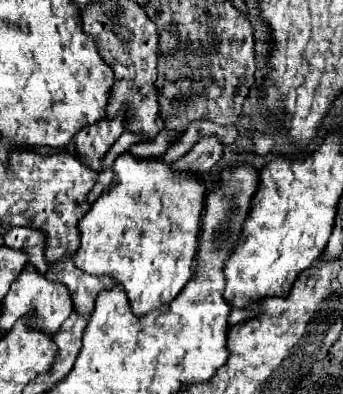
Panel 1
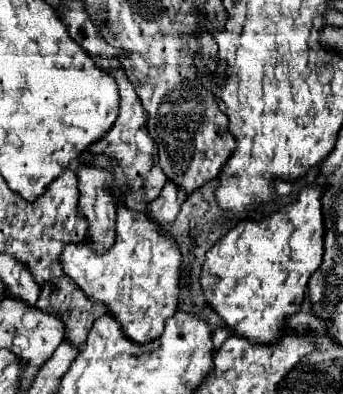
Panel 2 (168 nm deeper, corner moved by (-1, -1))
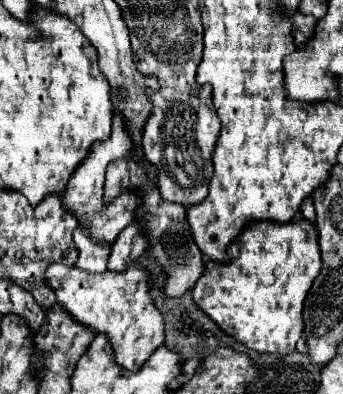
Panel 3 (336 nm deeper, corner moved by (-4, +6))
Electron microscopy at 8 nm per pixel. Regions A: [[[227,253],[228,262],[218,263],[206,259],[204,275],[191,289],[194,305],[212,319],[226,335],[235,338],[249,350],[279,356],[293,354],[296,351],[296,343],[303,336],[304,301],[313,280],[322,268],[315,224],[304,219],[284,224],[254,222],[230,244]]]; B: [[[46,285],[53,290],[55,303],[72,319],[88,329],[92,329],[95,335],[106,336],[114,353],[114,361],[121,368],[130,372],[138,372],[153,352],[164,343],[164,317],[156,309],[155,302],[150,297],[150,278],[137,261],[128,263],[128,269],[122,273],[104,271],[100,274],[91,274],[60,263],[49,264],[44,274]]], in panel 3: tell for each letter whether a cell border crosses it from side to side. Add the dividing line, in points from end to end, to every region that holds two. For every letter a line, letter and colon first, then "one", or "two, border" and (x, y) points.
A: one
B: one

